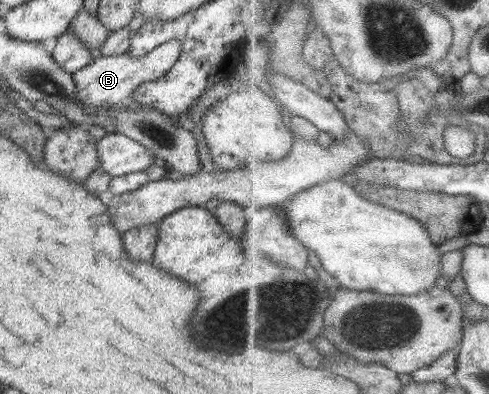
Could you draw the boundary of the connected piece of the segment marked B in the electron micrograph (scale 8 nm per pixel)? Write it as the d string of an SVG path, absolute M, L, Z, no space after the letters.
M173 39L160 44L141 58L133 58L128 53L112 57L94 56L89 64L72 74L76 86L76 99L84 106L102 106L103 108L131 101L131 94L135 88L143 81L151 82L163 78L178 61L181 51L181 43Z

